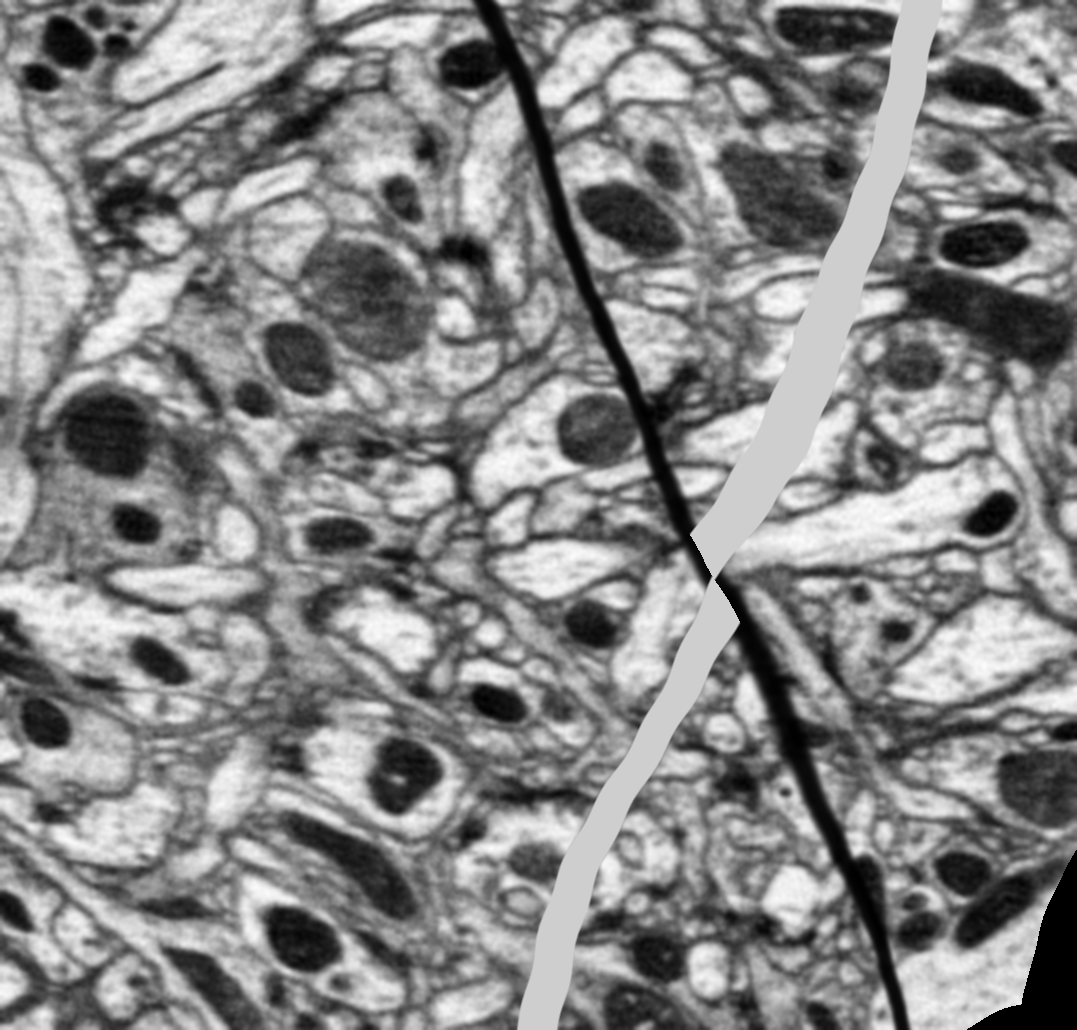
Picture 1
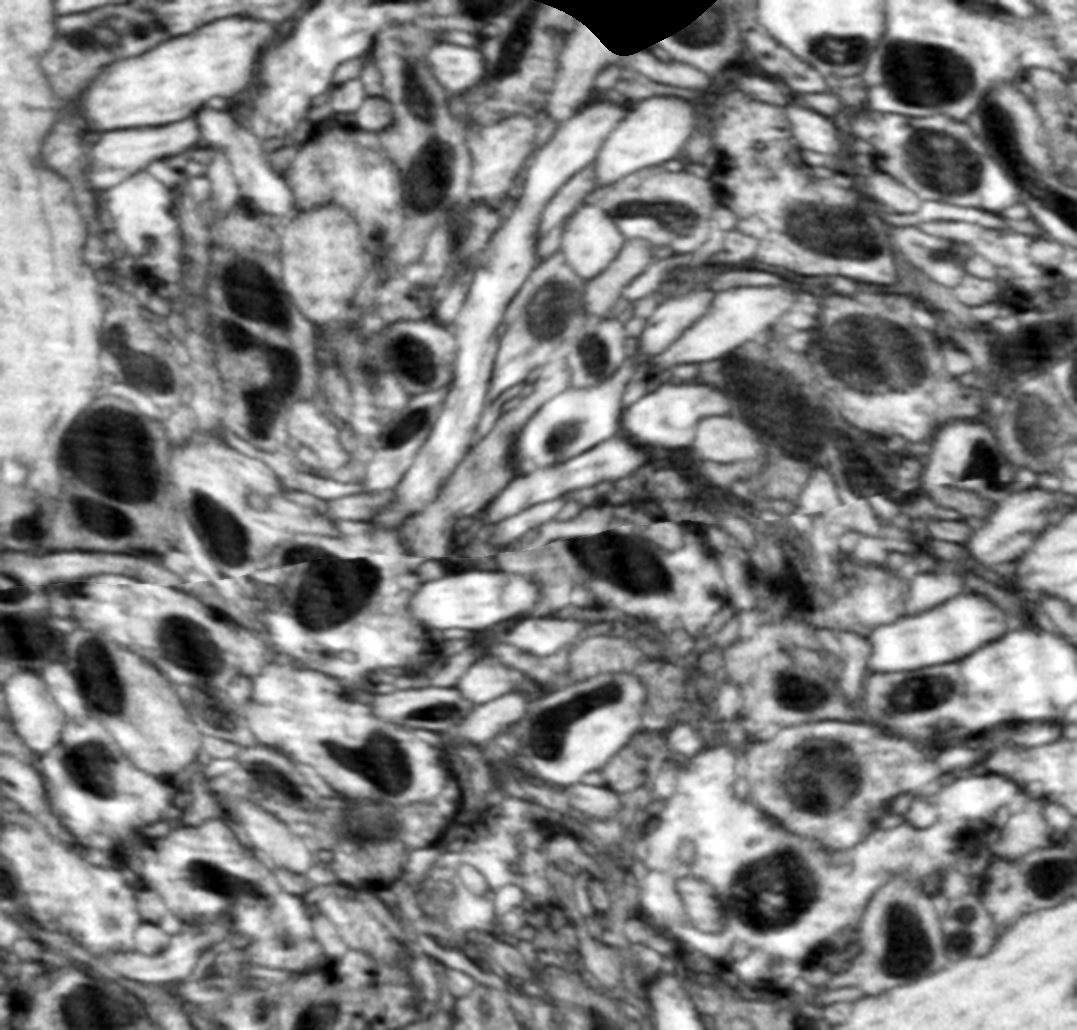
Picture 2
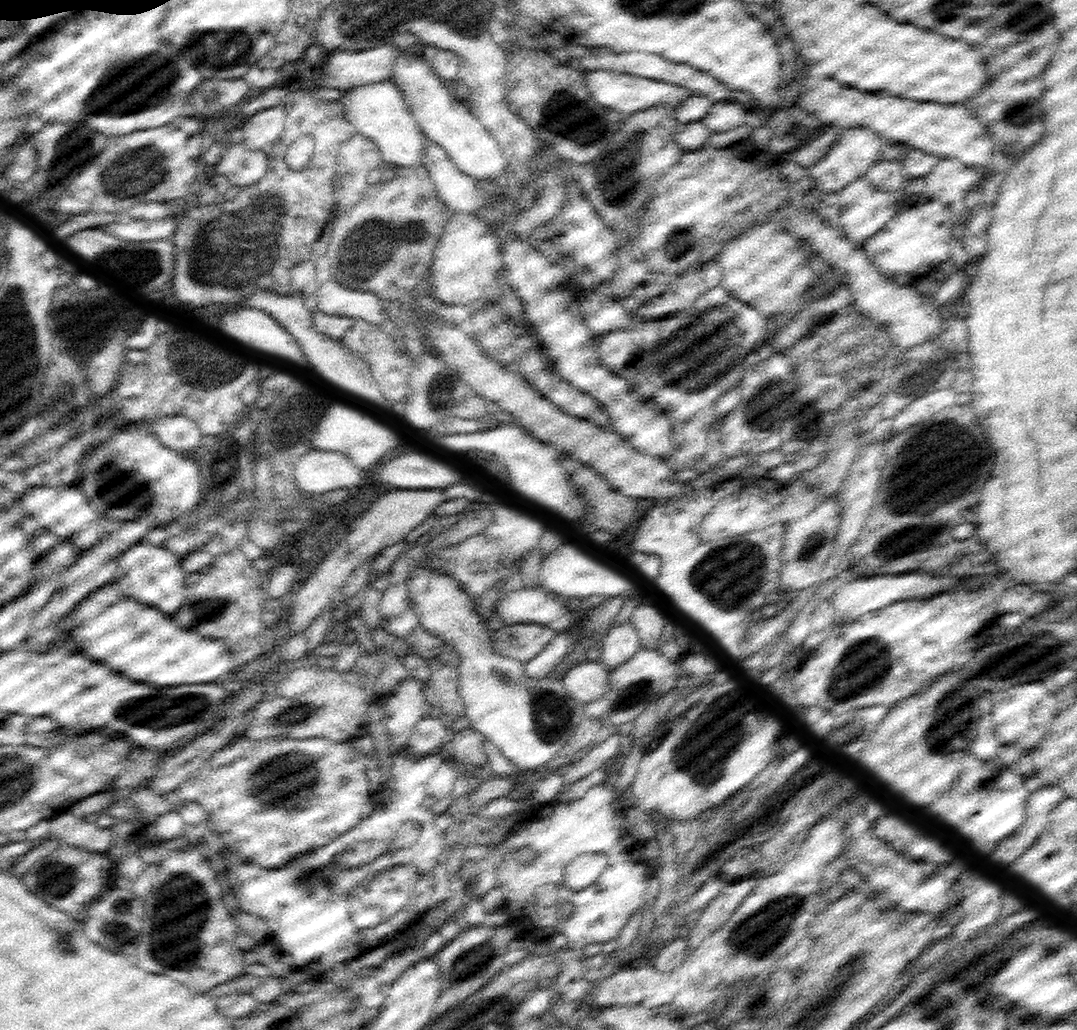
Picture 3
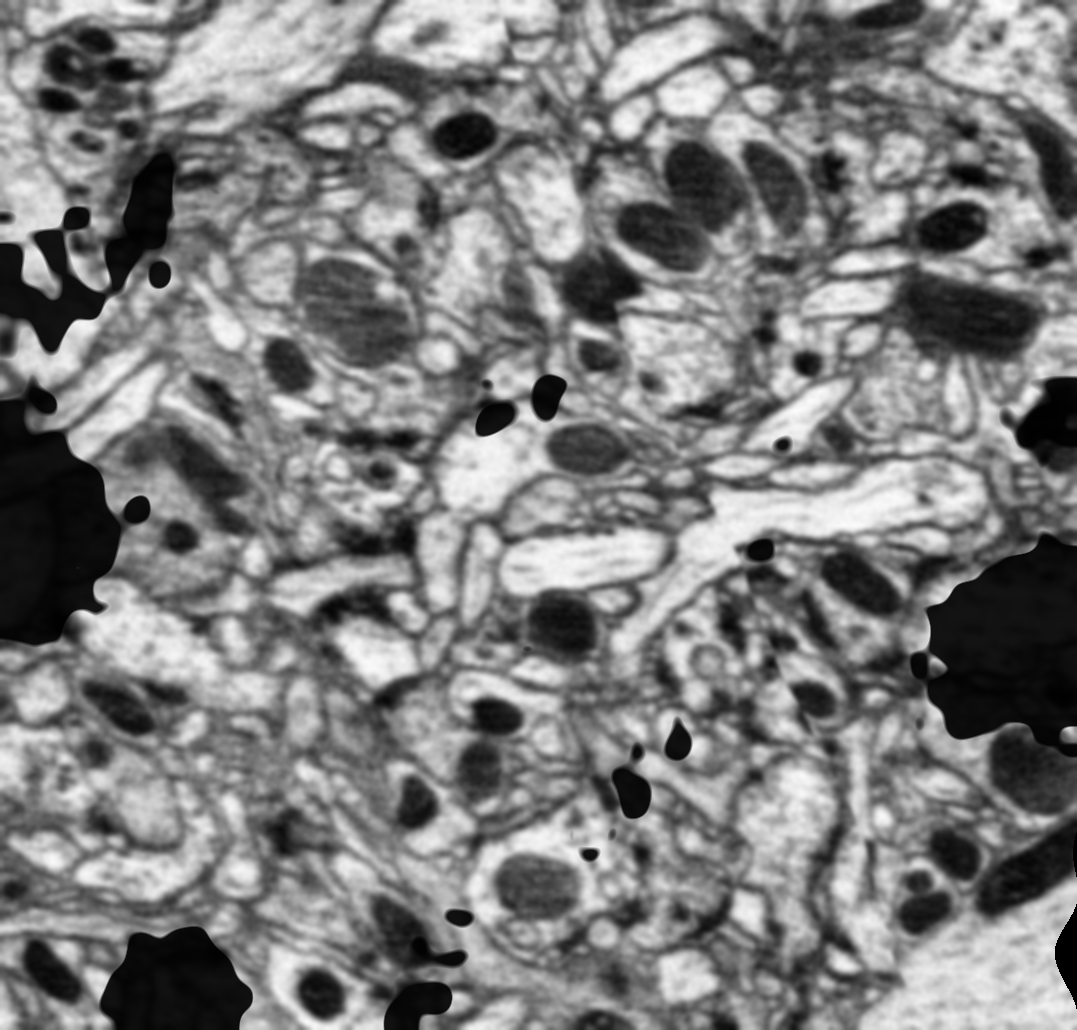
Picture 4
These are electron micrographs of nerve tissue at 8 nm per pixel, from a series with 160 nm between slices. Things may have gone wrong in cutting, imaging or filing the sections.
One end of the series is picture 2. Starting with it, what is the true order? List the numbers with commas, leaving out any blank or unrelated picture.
2, 3, 1, 4

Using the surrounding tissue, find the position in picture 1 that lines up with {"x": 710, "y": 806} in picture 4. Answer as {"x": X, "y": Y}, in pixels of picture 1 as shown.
{"x": 750, "y": 797}

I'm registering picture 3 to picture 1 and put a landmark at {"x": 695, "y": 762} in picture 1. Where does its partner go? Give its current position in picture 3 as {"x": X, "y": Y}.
{"x": 450, "y": 770}

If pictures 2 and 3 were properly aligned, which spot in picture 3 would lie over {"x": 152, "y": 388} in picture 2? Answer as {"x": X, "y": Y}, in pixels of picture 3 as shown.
{"x": 908, "y": 396}

